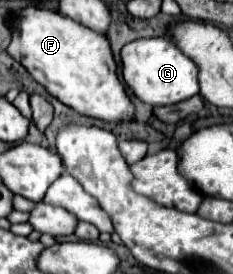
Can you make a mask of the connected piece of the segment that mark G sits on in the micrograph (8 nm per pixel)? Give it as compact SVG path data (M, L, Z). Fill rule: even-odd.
M140 38L122 48L122 76L130 90L146 104L168 106L198 94L198 64L194 64L170 38Z

